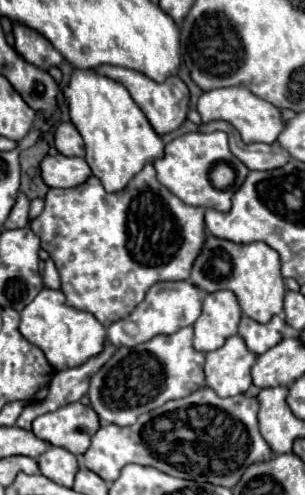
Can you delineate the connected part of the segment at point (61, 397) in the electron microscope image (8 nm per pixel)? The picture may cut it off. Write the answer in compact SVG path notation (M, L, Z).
M106 344L104 352L90 358L88 362L84 362L82 366L76 368L68 368L62 372L56 372L54 378L50 380L50 390L48 396L40 402L32 402L28 404L22 414L16 420L16 426L22 430L30 430L30 424L36 416L46 414L50 410L56 410L60 406L66 406L70 402L78 402L90 386L90 378L100 370L100 366L114 354L114 346Z

